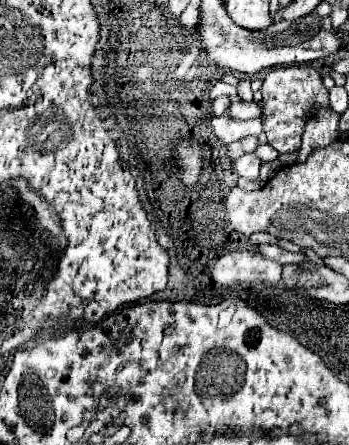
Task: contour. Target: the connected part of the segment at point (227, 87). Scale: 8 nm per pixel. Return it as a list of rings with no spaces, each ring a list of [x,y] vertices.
[[[219,80],[214,84],[212,87],[212,90],[210,90],[210,102],[215,100],[216,98],[222,96],[222,95],[232,95],[235,96],[237,95],[237,89],[236,87]]]

